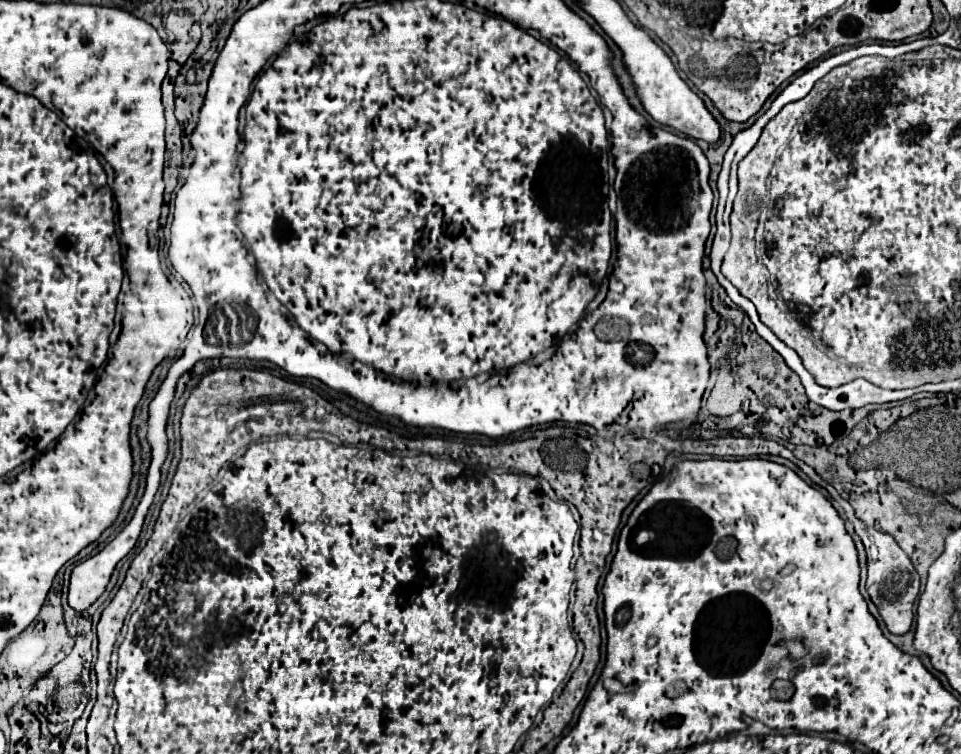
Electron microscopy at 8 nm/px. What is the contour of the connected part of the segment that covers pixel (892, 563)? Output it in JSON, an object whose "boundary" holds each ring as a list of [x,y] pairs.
{"boundary":[[[850,518],[854,522],[856,534],[862,538],[864,546],[866,546],[866,556],[868,556],[868,582],[866,582],[866,592],[870,594],[872,602],[878,606],[878,612],[886,624],[886,628],[892,634],[906,634],[912,626],[912,604],[918,596],[918,588],[920,588],[920,576],[914,570],[910,558],[906,556],[906,552],[896,544],[896,540],[882,532],[872,528],[872,542],[866,534],[866,524],[860,522],[858,518]]]}

